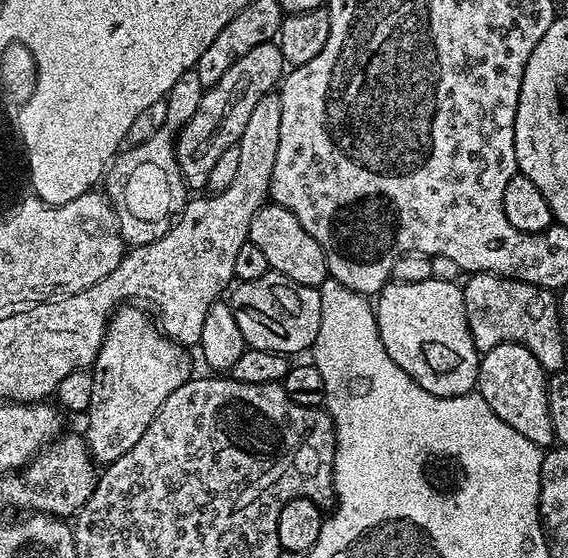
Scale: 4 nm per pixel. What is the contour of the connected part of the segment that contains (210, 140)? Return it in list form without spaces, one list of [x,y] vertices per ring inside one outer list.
[[[279,43],[254,46],[250,54],[242,54],[242,58],[238,58],[238,62],[234,62],[234,66],[230,66],[222,78],[218,78],[213,88],[205,91],[198,110],[194,110],[194,118],[186,121],[175,142],[178,166],[189,189],[200,190],[207,185],[214,162],[218,162],[226,150],[239,144],[254,106],[258,106],[264,95],[281,83],[285,72],[286,65]]]

